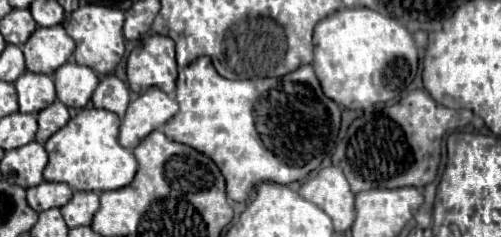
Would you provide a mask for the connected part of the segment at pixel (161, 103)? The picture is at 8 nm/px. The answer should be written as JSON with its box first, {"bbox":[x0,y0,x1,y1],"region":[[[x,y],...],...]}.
{"bbox":[120,87,178,149],"region":[[[150,87],[144,95],[128,105],[126,117],[120,125],[120,145],[126,149],[134,149],[154,129],[164,127],[164,123],[172,119],[176,111],[178,103],[174,97],[158,87]]]}

